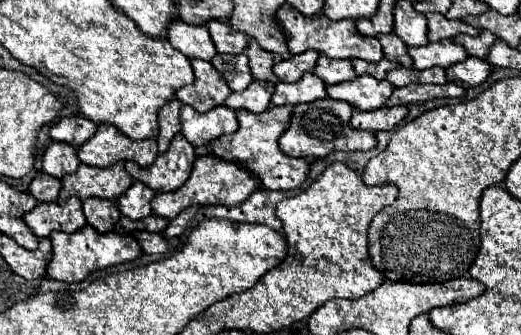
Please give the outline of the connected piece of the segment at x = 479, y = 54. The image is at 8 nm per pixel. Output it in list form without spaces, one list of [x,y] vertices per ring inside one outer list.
[[[484,30],[482,34],[478,36],[468,36],[468,34],[460,34],[460,36],[454,36],[452,40],[456,40],[458,44],[462,44],[470,56],[476,56],[476,58],[486,58],[488,56],[488,50],[490,46],[494,44],[496,40],[496,34],[494,32],[488,32]]]

